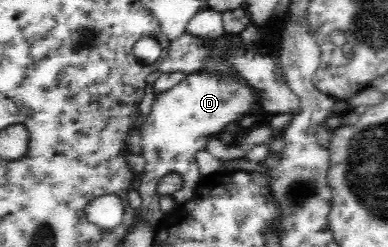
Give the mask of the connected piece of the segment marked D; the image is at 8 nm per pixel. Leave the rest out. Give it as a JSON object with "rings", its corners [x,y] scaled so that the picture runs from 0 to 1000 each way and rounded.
{"rings":[[[536,283],[482,300],[456,344],[412,377],[394,413],[389,453],[369,506],[356,522],[363,551],[358,632],[376,644],[374,684],[351,704],[340,757],[366,798],[363,838],[353,846],[353,879],[366,879],[394,919],[412,915],[425,866],[410,846],[412,789],[405,781],[410,729],[430,700],[466,704],[472,753],[456,777],[459,822],[487,814],[503,781],[515,729],[515,692],[503,652],[503,628],[534,587],[534,571],[580,530],[590,498],[619,490],[652,449],[668,421],[665,377],[642,348],[631,320],[611,300],[611,328],[570,296],[544,296]]]}

